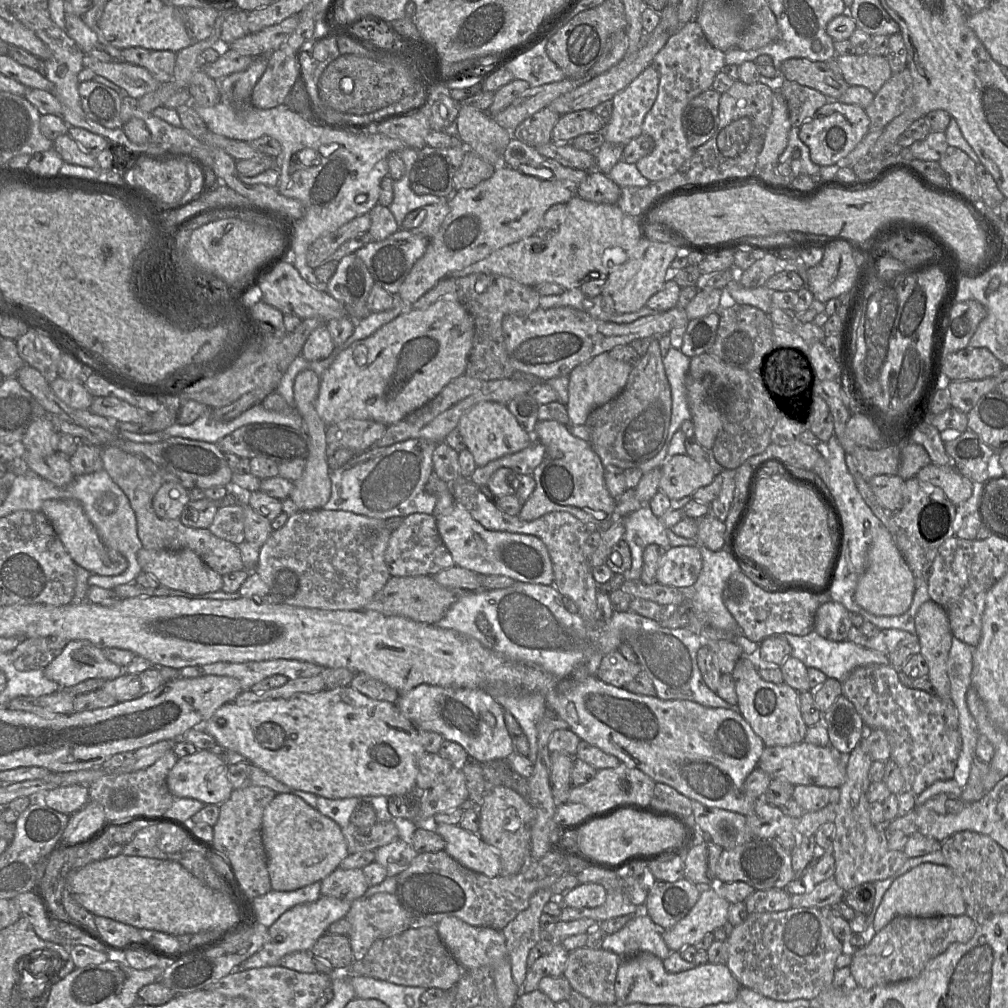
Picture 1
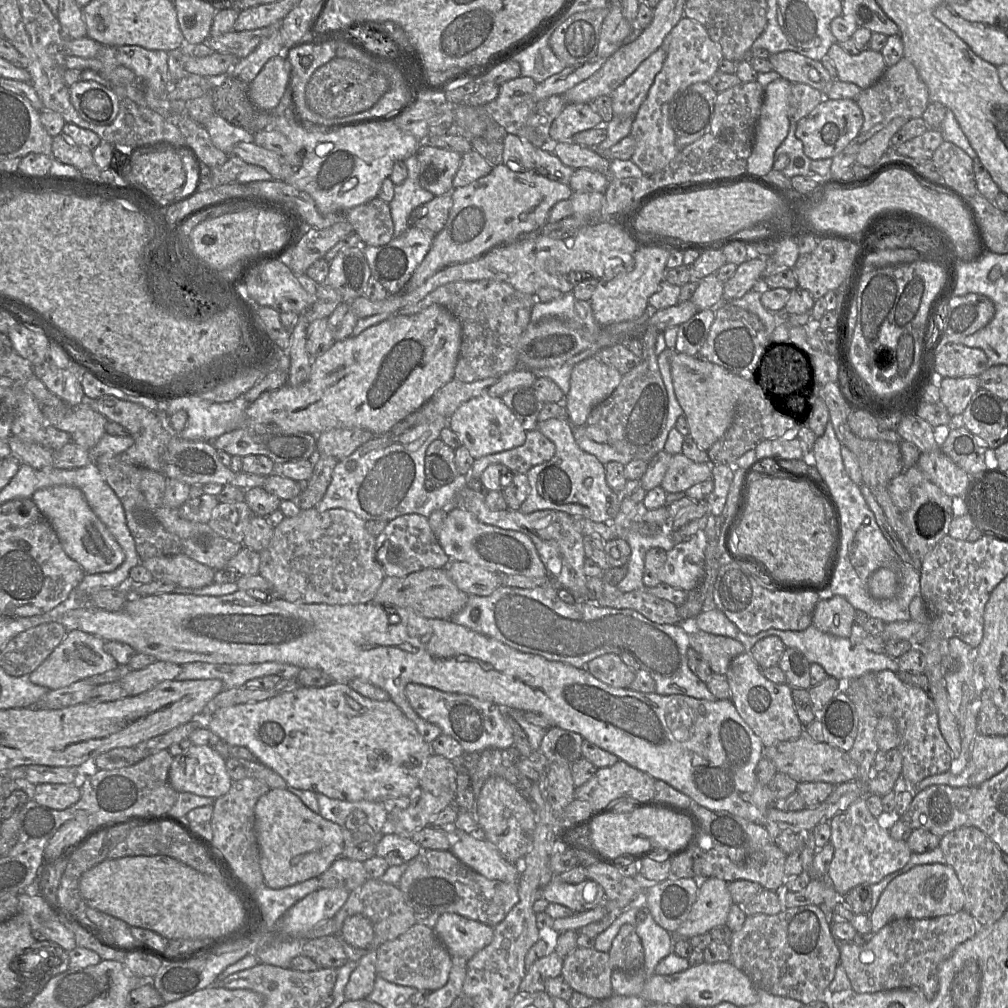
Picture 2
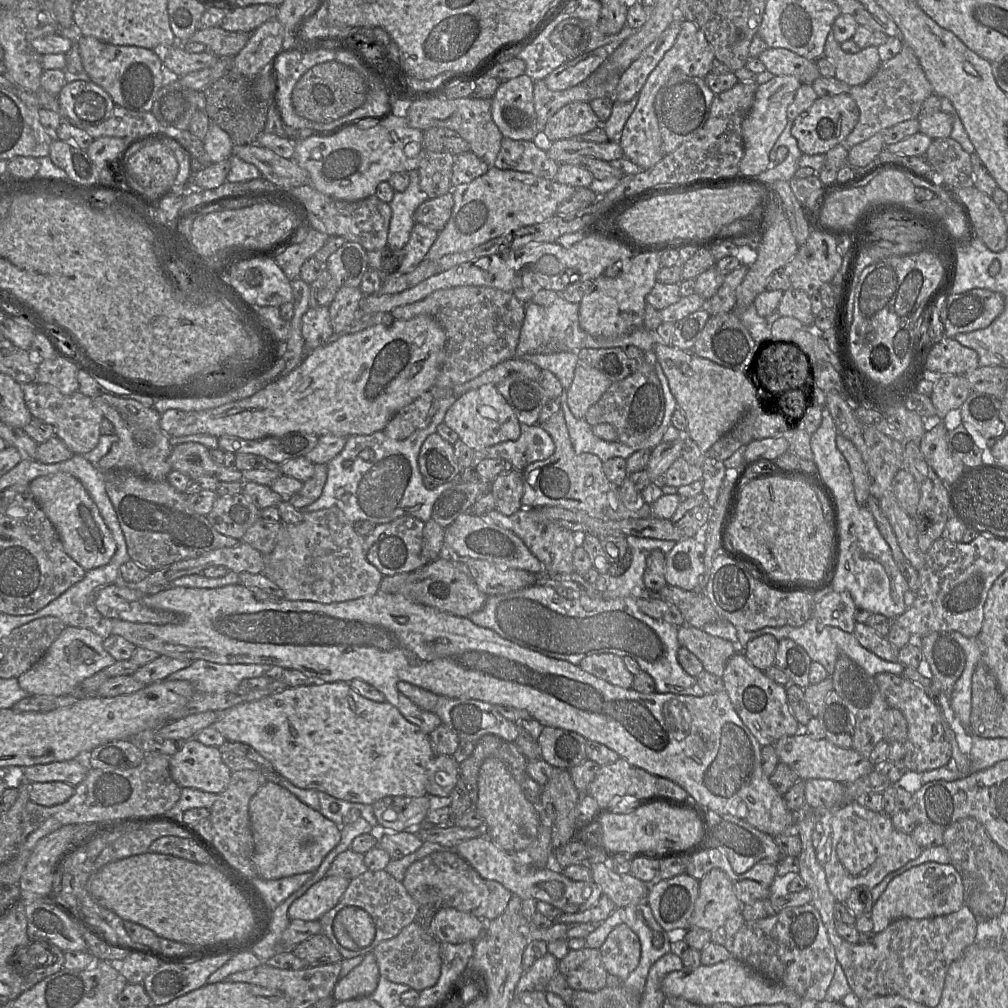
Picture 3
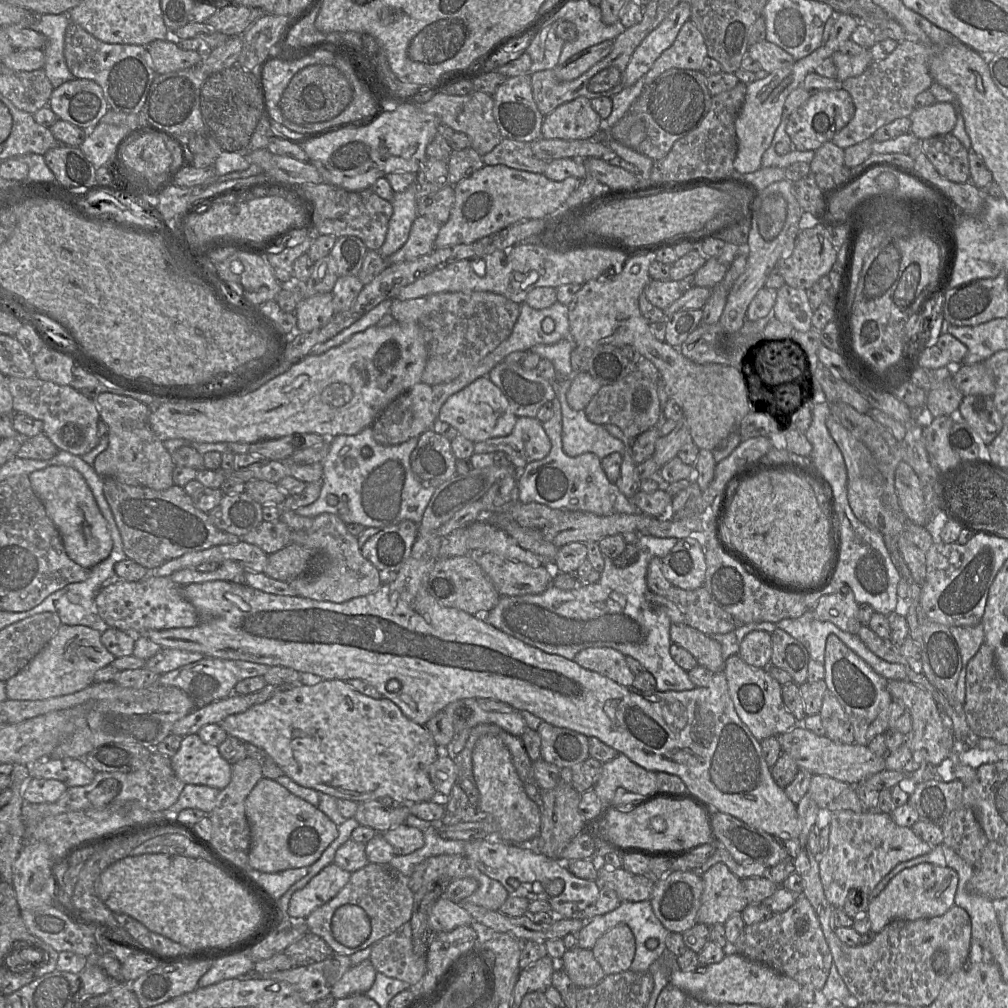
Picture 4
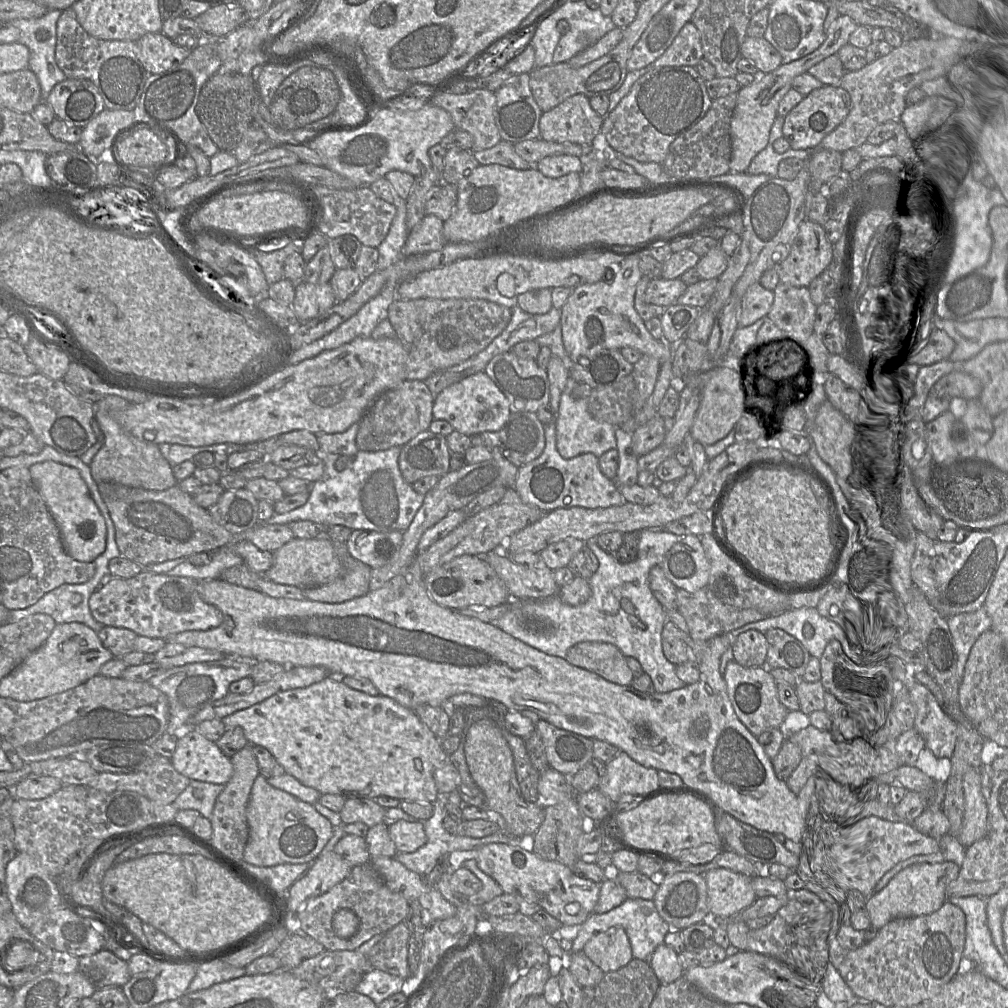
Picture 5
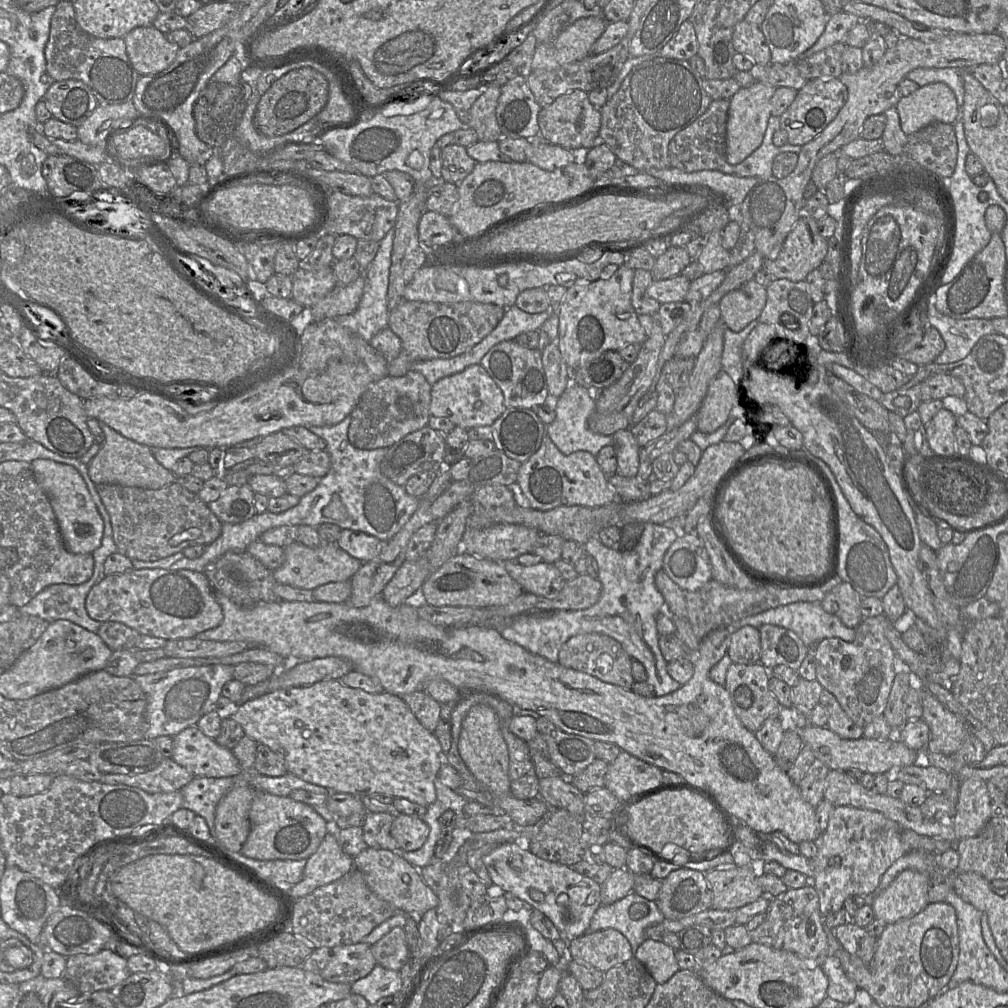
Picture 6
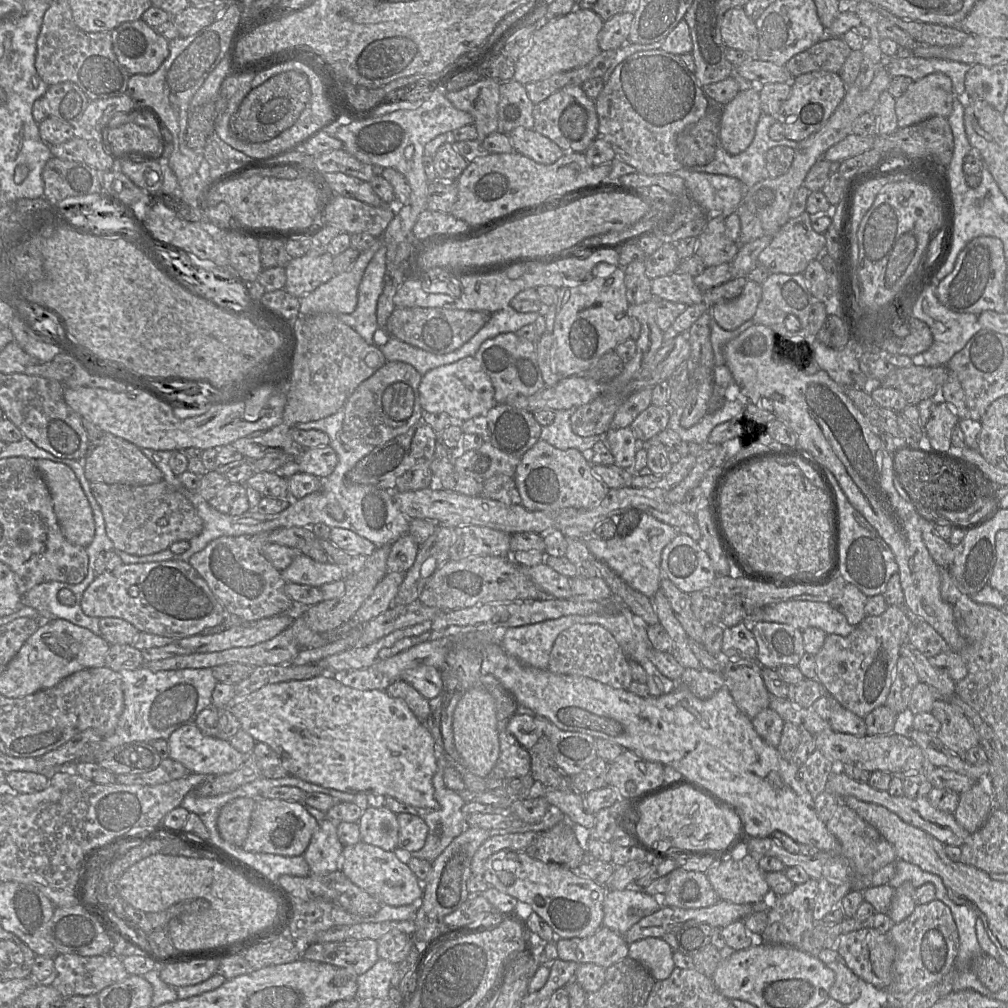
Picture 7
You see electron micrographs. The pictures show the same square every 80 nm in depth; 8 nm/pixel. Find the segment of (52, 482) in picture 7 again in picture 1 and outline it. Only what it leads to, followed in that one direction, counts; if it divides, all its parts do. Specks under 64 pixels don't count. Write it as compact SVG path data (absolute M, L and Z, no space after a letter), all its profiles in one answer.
M50 499L42 504L41 511L53 526L72 560L92 575L117 576L123 573L128 562L118 551L108 548L101 541L95 526L85 514L82 506L75 500Z

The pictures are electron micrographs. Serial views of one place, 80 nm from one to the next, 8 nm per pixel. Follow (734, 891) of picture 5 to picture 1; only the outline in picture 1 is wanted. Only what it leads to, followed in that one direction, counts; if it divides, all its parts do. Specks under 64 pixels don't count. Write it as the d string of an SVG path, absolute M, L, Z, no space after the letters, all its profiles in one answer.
M715 884L701 891L696 904L673 927L662 930L664 942L671 951L679 952L687 945L694 945L707 933L723 927L728 921L731 903L718 891Z

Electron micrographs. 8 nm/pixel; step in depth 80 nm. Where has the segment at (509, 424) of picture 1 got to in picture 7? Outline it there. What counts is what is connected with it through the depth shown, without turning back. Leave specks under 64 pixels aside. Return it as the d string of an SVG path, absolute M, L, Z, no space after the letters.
M474 356L429 370L422 375L419 384L419 400L423 411L445 412L456 423L486 415L496 405L494 396L495 389L491 379Z

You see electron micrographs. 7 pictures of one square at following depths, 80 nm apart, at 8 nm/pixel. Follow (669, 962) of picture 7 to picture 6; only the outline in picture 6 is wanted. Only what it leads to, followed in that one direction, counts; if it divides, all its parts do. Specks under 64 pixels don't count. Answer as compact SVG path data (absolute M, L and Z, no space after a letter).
M646 939L633 957L646 967L657 984L662 984L680 969L675 951L662 940Z

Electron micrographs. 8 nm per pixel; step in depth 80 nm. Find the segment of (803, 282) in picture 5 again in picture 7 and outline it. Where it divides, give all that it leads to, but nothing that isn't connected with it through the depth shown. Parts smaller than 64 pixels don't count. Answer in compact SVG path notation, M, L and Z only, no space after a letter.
M805 211L795 218L790 218L777 231L767 247L759 254L758 265L767 268L770 273L803 274L808 264L823 254L825 244L824 234L812 228L810 215Z

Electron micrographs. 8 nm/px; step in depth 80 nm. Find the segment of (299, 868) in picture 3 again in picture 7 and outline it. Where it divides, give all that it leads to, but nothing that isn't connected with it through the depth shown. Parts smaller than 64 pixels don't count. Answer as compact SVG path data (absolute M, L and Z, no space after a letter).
M267 798L255 801L249 833L242 848L247 852L282 856L303 855L319 825L319 822L306 810L306 804Z

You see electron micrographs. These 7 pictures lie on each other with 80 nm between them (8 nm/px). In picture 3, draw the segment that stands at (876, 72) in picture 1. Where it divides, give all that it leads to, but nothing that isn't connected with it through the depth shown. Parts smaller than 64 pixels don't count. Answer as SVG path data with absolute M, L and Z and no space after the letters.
M832 30L825 42L824 56L834 64L836 79L851 87L866 83L882 63L875 46L861 49L856 54L844 52L835 40Z

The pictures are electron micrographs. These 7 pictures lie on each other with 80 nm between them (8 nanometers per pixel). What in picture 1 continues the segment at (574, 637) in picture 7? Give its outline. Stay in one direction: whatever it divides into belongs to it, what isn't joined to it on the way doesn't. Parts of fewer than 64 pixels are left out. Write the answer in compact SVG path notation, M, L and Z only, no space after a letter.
M614 650L603 656L596 677L615 687L623 687L641 670L639 663L628 661L619 650Z

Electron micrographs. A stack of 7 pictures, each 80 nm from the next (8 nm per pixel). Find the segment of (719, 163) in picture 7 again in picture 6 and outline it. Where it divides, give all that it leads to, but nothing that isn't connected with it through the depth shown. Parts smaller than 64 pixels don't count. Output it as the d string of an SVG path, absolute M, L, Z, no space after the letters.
M771 115L759 148L737 165L731 165L725 161L723 165L719 166L718 171L738 177L754 177L757 179L773 177L772 163L774 158L782 152L799 154L802 147L789 143L780 147L774 145L773 135L778 129L780 129L780 117Z

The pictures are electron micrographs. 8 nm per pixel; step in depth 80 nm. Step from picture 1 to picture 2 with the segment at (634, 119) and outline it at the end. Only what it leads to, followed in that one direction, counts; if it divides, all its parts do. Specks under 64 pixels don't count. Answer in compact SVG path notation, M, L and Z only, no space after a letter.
M659 47L612 93L613 116L635 117L646 99L656 75L662 69L666 51Z

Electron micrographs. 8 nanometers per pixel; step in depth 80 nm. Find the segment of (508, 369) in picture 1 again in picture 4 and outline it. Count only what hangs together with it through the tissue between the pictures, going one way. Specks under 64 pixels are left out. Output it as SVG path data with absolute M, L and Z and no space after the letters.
M487 291L442 292L416 299L393 299L390 314L397 323L417 323L426 331L428 357L421 382L434 386L459 377L506 340L519 317L520 305Z

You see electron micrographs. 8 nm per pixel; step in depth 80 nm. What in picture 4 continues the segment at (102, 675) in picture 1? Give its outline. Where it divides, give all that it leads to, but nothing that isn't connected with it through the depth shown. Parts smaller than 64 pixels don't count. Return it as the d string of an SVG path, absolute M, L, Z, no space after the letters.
M61 624L56 634L32 661L5 681L9 700L43 700L78 692L94 682L97 670L116 657L101 642L101 632L83 625Z

